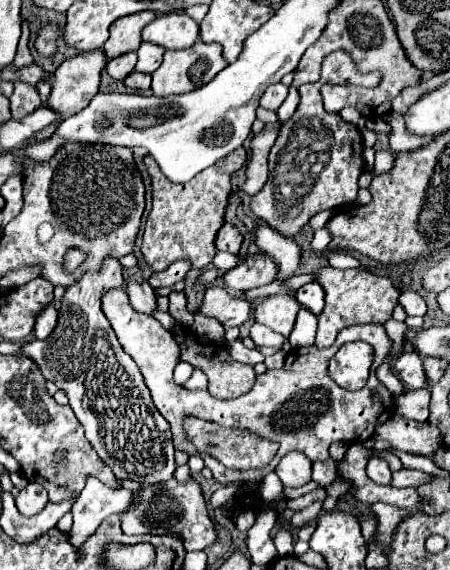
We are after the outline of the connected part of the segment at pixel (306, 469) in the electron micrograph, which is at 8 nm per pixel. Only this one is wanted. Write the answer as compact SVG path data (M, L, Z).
M289 452L275 468L285 486L303 486L311 480L311 460L301 452Z

